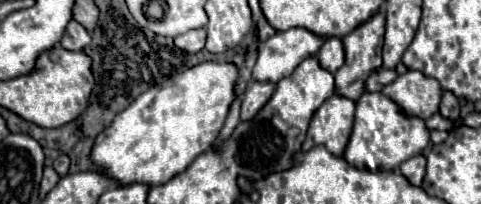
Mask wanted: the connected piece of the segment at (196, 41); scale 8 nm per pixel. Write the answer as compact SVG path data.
M194 29L184 35L178 35L174 39L174 45L178 45L178 49L186 53L198 53L204 49L204 41L206 41L206 29Z

